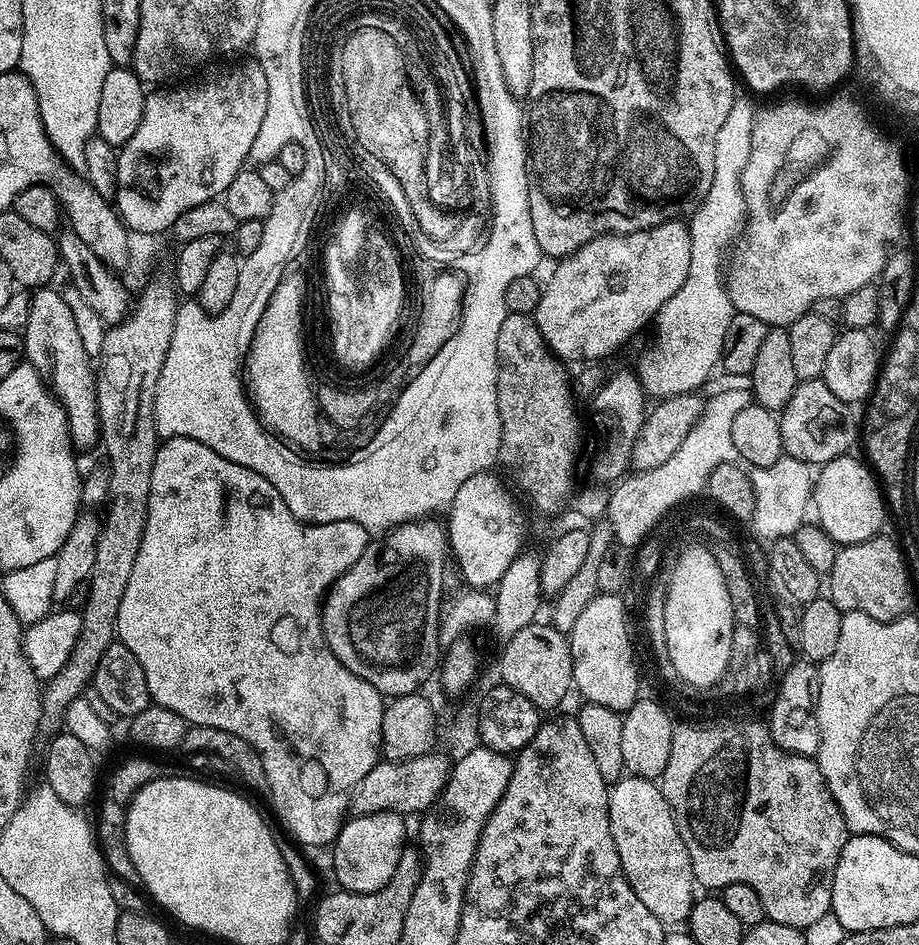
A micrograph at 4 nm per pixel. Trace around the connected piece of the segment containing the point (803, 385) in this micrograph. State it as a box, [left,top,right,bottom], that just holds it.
[778,379,858,466]

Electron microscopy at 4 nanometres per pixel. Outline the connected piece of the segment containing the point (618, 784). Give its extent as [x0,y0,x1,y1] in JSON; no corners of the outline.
[608,774,698,926]

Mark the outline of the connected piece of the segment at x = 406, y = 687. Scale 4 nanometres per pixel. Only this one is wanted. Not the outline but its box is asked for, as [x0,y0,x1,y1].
[320,518,450,698]

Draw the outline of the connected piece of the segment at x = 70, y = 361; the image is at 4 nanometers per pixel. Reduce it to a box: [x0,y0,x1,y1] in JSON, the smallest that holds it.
[22,286,100,449]

